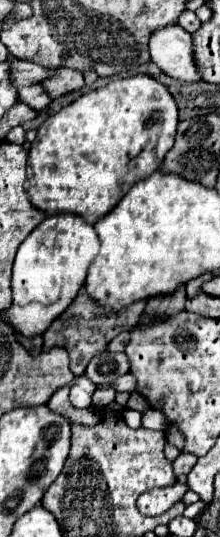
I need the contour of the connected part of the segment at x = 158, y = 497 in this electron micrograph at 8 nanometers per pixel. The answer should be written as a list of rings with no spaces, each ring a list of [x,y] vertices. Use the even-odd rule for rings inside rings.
[[[175,484],[175,486],[167,486],[167,488],[149,490],[149,492],[139,496],[137,508],[146,516],[158,516],[171,508],[177,500],[181,500],[185,492],[187,492],[185,484]]]

